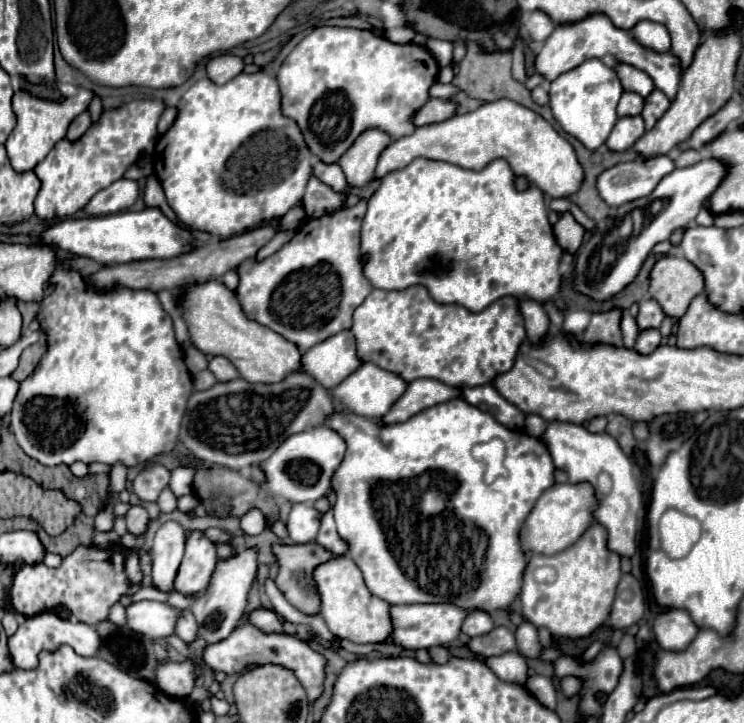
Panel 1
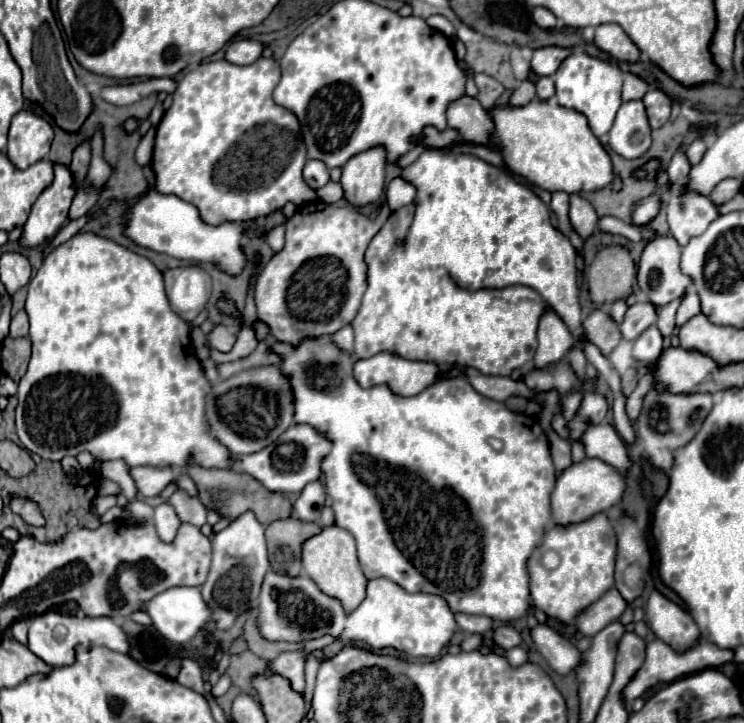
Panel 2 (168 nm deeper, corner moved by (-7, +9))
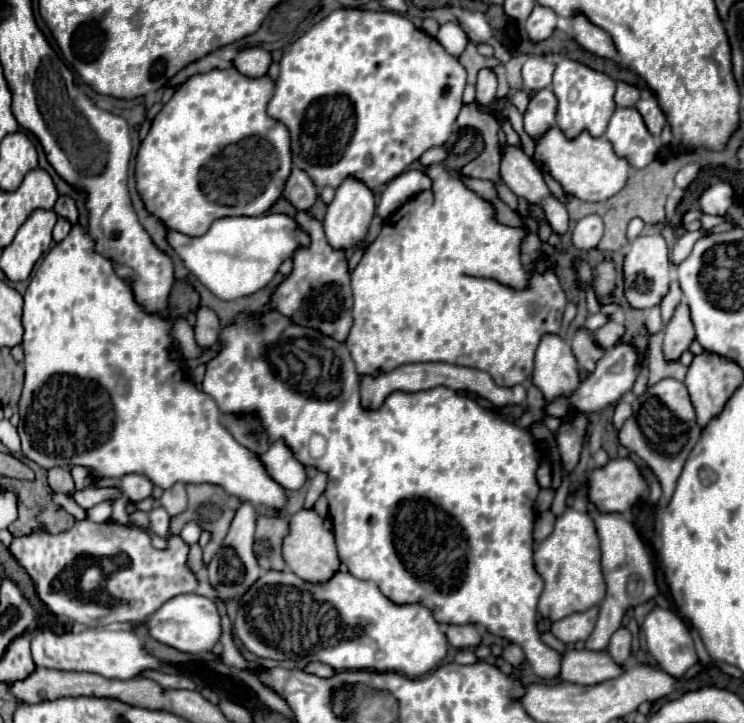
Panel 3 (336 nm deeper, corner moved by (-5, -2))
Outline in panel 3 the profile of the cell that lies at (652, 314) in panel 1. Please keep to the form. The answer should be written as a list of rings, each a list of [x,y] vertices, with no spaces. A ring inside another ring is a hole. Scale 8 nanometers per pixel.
[[[608,321],[602,329],[594,331],[594,341],[602,347],[602,349],[610,349],[614,347],[626,333],[626,327],[622,323],[616,321]]]

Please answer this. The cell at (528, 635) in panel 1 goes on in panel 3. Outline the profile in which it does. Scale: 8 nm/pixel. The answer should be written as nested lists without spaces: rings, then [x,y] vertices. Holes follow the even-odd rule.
[[[570,649],[562,655],[560,679],[578,685],[594,685],[606,679],[614,679],[622,673],[622,667],[612,661],[608,651],[576,651]]]

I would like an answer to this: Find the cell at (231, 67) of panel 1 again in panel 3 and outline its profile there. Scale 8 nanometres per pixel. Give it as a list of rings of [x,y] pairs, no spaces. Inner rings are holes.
[[[248,47],[242,49],[236,57],[234,57],[234,67],[246,75],[246,77],[262,77],[266,75],[268,67],[272,63],[272,57],[268,51],[264,51],[262,47]]]

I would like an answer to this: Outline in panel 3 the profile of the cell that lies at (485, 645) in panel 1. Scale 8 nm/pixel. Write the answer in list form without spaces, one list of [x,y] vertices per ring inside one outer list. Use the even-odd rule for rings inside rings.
[[[508,645],[508,647],[504,647],[502,657],[504,657],[510,665],[520,667],[520,663],[524,661],[524,651],[522,651],[518,645]]]

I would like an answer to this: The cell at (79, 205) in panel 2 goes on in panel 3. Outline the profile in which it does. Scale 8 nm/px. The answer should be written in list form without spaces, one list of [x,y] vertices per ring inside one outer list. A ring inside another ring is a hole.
[[[60,217],[58,223],[56,223],[56,227],[54,227],[54,241],[62,241],[70,233],[70,229],[72,229],[72,223],[68,219]]]

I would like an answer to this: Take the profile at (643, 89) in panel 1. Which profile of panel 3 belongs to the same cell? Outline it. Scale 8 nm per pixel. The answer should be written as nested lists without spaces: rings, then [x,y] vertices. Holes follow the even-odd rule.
[[[576,15],[572,19],[574,23],[574,33],[576,33],[576,41],[590,53],[604,57],[604,59],[614,59],[618,55],[614,41],[610,39],[610,35],[606,35],[606,31],[602,31],[600,27],[588,23],[586,17]]]

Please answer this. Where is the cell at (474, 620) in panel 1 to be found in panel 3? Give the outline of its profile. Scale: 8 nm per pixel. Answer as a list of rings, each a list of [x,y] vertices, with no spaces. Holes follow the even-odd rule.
[[[446,625],[444,633],[450,645],[456,649],[470,649],[480,645],[480,631],[476,625]]]

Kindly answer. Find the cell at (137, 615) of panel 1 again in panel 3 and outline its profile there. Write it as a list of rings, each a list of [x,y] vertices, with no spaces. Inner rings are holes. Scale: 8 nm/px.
[[[198,593],[178,595],[174,599],[166,601],[154,615],[150,615],[146,625],[148,625],[148,633],[154,639],[158,639],[160,643],[166,643],[168,647],[174,647],[178,651],[184,651],[184,653],[210,651],[222,633],[216,603],[208,597],[198,595]]]

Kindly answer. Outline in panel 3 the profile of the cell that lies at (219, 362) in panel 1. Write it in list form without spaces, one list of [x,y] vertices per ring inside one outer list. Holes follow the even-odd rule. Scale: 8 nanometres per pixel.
[[[198,307],[196,311],[196,341],[200,347],[204,349],[210,349],[212,345],[218,343],[218,335],[220,335],[220,321],[218,317],[214,315],[212,309],[208,307]]]

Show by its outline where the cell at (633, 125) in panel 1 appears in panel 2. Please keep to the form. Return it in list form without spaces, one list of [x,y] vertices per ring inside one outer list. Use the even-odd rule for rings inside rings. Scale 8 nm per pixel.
[[[642,100],[622,102],[608,132],[608,146],[624,158],[640,158],[650,142],[650,124]]]

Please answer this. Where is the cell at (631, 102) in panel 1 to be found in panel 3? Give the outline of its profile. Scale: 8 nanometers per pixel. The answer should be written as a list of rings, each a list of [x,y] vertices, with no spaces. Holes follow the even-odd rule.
[[[620,81],[614,99],[616,99],[618,107],[634,107],[636,101],[640,99],[640,91],[634,85],[628,85],[628,83]]]

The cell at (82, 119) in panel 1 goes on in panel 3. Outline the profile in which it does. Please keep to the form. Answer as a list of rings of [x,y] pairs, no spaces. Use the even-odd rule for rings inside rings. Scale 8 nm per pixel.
[[[60,195],[56,205],[54,205],[54,211],[60,215],[60,217],[66,217],[72,225],[78,221],[78,207],[76,207],[76,201],[68,195]]]

